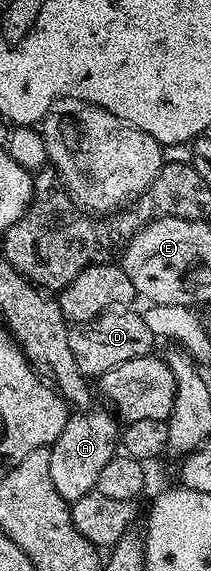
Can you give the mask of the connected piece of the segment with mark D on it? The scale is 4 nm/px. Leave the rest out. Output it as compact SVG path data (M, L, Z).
M116 308L112 309L108 312L102 312L100 315L96 317L96 319L89 321L87 324L78 324L74 325L73 327L70 327L69 329L69 336L68 336L68 345L71 346L71 352L73 353L75 357L76 365L79 366L79 370L81 373L83 373L84 376L87 378L99 378L103 373L110 372L111 369L114 369L115 366L122 365L123 362L131 361L132 358L137 358L141 356L146 356L152 351L152 344L155 344L155 338L151 334L150 330L147 329L147 324L144 320L144 317L140 313L133 313L129 312L133 311L127 308Z

